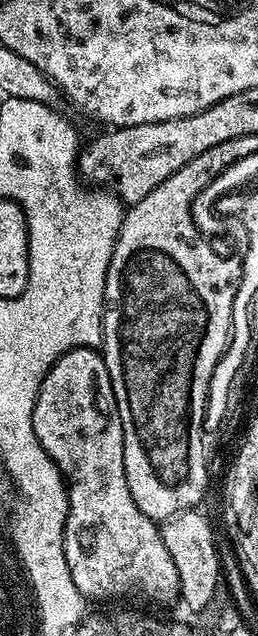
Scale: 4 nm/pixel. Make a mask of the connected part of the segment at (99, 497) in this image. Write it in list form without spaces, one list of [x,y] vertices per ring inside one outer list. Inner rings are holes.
[[[70,349],[62,353],[53,364],[51,370],[45,375],[45,379],[39,388],[39,394],[33,407],[33,431],[41,443],[41,447],[53,459],[58,467],[60,475],[67,487],[67,518],[65,519],[65,531],[63,532],[63,550],[65,551],[65,563],[69,563],[69,575],[73,575],[73,583],[77,591],[81,591],[84,599],[91,597],[95,601],[115,601],[118,597],[136,597],[139,601],[152,601],[155,605],[167,605],[179,601],[179,576],[177,567],[173,567],[173,559],[169,551],[165,551],[163,534],[160,526],[152,521],[133,503],[133,495],[129,491],[129,483],[125,475],[125,447],[123,446],[123,428],[121,427],[121,415],[117,411],[117,399],[113,395],[113,383],[109,379],[109,371],[103,362],[102,352],[94,349]]]

